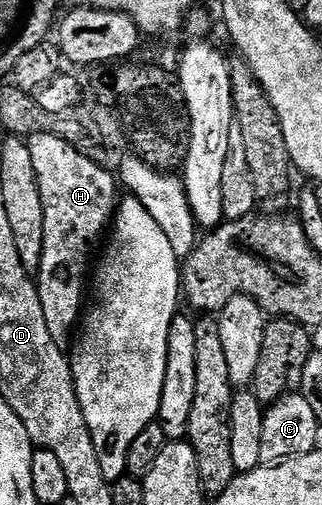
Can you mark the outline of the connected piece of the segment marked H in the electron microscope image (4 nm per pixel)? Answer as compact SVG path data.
M33 134L28 138L28 147L30 156L34 159L34 173L38 176L38 192L42 192L42 216L46 216L46 240L42 248L40 268L34 281L38 296L42 300L42 313L46 315L46 328L50 328L54 344L64 348L72 338L72 329L75 326L77 329L82 318L82 307L86 302L84 285L87 282L89 285L90 282L88 265L93 265L92 253L96 250L96 241L102 236L105 237L116 216L118 178L113 171L102 168L94 160L86 157L77 146L71 146L57 134Z

